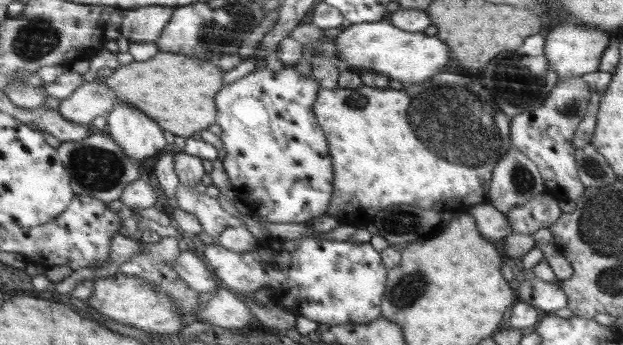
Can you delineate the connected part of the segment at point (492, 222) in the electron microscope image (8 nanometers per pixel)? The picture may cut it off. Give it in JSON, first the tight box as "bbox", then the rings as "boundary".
{"bbox":[469,202,512,242],"boundary":[[[471,202],[469,214],[477,220],[477,226],[482,235],[491,242],[505,239],[505,237],[509,237],[512,234],[509,218],[489,203]]]}

